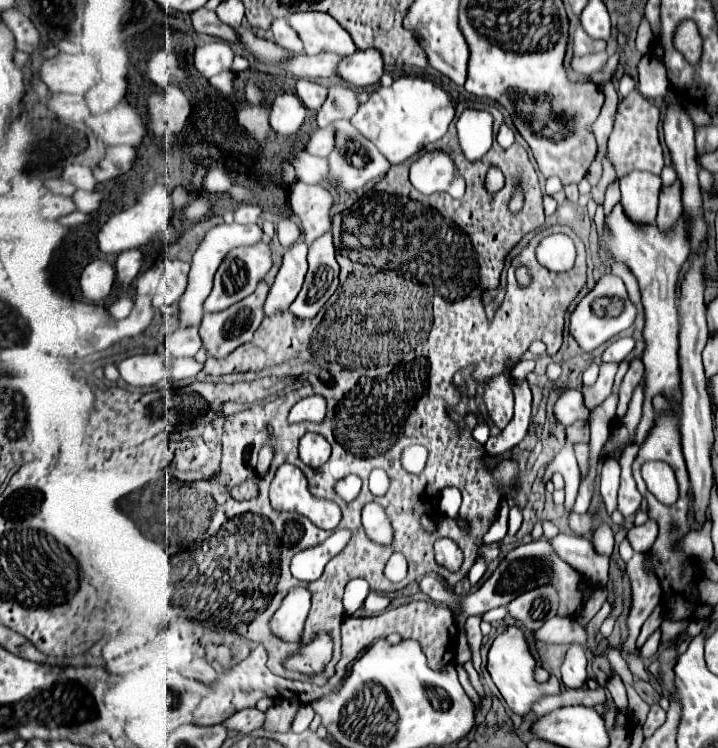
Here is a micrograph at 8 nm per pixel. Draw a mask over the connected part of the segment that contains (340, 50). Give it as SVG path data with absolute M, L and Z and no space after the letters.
M296 12L286 16L286 22L304 42L306 54L336 52L340 56L350 56L356 52L350 34L326 12Z

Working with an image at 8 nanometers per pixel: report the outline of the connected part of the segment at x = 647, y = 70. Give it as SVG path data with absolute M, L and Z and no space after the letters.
M644 56L638 64L638 92L646 96L648 100L662 98L668 92L668 78L666 70L658 60L650 60L650 56Z

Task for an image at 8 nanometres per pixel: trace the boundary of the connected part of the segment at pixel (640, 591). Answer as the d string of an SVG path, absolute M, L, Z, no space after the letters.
M634 554L632 560L626 564L626 576L630 580L632 588L632 604L630 614L626 618L628 626L628 638L622 640L620 650L630 656L638 656L636 650L636 638L640 634L642 624L652 614L652 610L660 604L660 584L644 570L644 554Z

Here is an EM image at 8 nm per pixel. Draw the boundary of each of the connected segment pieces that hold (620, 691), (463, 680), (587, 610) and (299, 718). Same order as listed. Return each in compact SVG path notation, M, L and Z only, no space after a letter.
M612 668L612 675L606 683L606 688L616 704L618 709L624 709L628 706L628 697L626 687L620 676Z
M457 664L456 669L458 670L458 678L460 680L460 683L462 684L462 687L464 688L464 690L466 690L466 693L470 696L470 698L472 698L472 701L474 702L476 709L480 710L480 698L474 690L474 688L472 687L472 685L470 684L468 673L464 669L463 664Z
M598 588L590 598L588 598L588 602L584 604L584 610L582 610L582 614L576 618L582 626L586 626L590 620L592 620L592 616L600 610L600 606L606 602L606 590L604 588Z
M302 704L302 706L298 708L294 720L292 720L292 730L294 730L294 732L304 732L304 730L310 726L312 718L314 718L314 710L312 710L312 706Z

